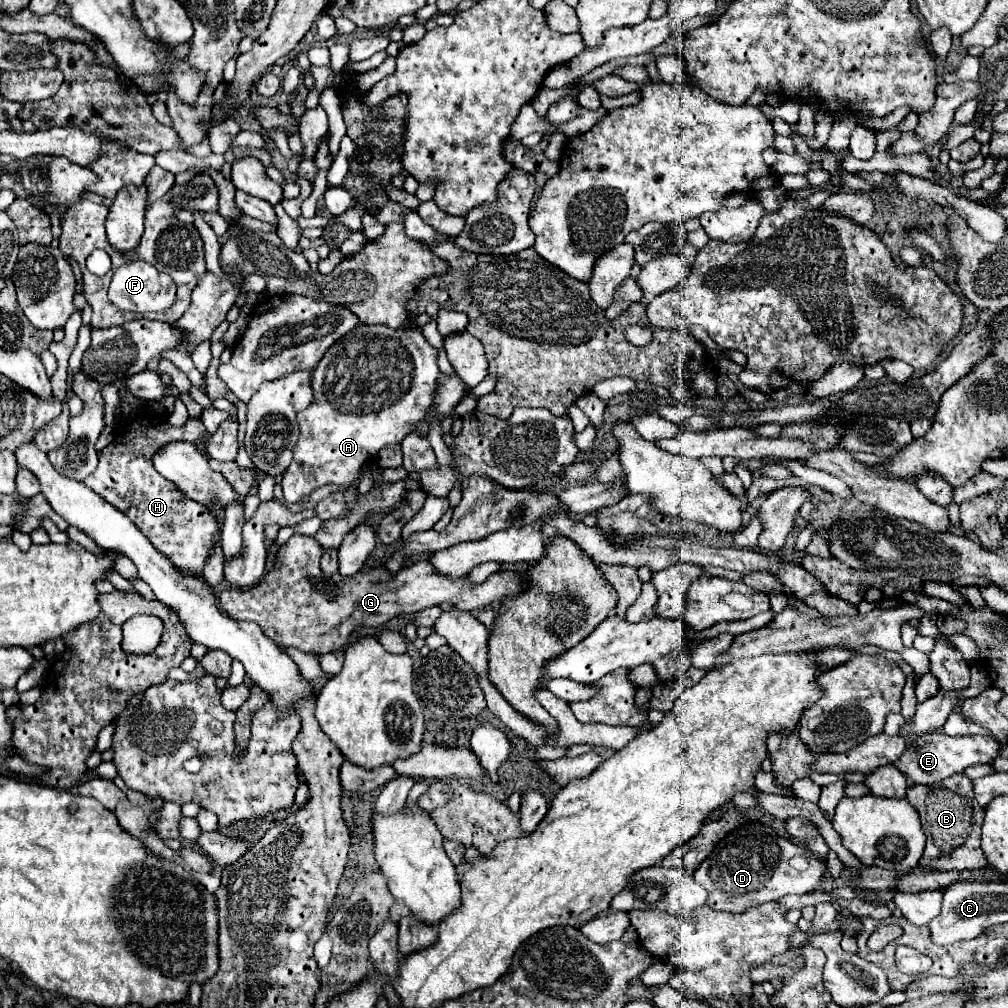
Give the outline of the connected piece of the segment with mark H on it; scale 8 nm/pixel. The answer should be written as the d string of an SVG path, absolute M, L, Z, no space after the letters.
M150 414L122 418L116 440L98 452L98 468L92 476L88 476L88 480L84 480L84 484L108 504L114 504L114 508L124 512L130 520L136 520L138 530L178 568L192 568L192 572L200 572L200 576L218 534L216 520L204 504L188 500L188 496L178 492L174 484L160 476L152 468L152 456L156 454L156 444L158 448L172 440L188 440L198 444L204 440L204 436L204 424L198 418L190 418L180 428L170 426L166 416L160 416L158 420Z

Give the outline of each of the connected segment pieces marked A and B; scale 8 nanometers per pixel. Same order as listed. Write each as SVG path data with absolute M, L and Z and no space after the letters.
M358 324L340 340L336 340L322 356L312 372L312 404L298 412L300 444L296 444L294 460L282 478L284 498L290 504L310 496L324 484L348 486L352 484L362 466L370 464L378 452L388 444L400 444L426 416L426 408L432 404L438 370L438 350L430 346L418 328L390 328L380 324Z
M964 774L950 776L934 786L910 786L906 800L916 808L920 814L920 824L926 834L926 850L920 860L926 868L932 870L978 870L986 868L986 856L980 848L980 830L984 822L984 808L978 806L972 780Z

